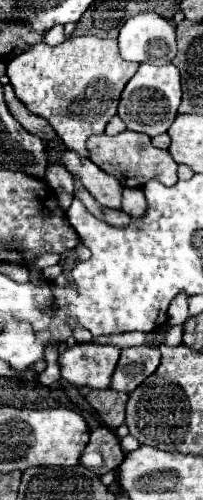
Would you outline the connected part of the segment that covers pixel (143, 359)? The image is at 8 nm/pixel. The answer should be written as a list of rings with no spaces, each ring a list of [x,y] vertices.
[[[138,346],[122,350],[110,388],[130,394],[136,386],[140,386],[146,380],[146,376],[150,376],[158,368],[158,364],[160,364],[158,348]]]

